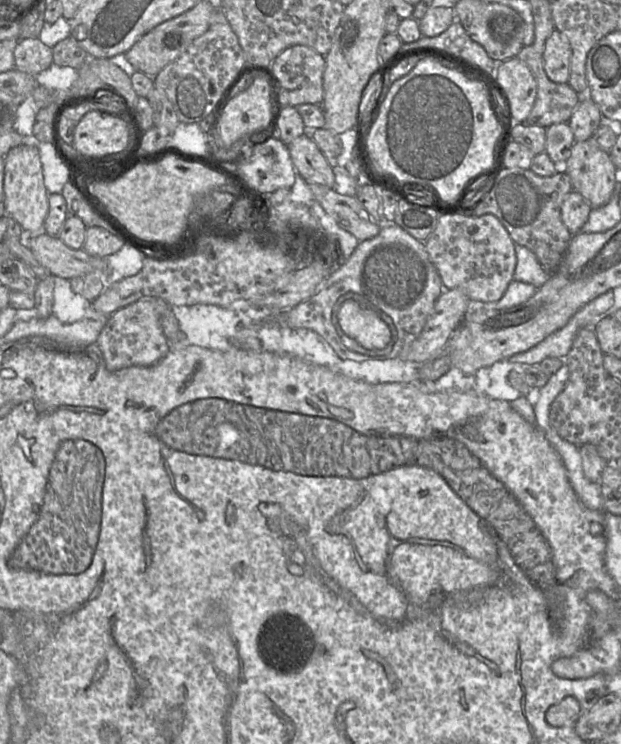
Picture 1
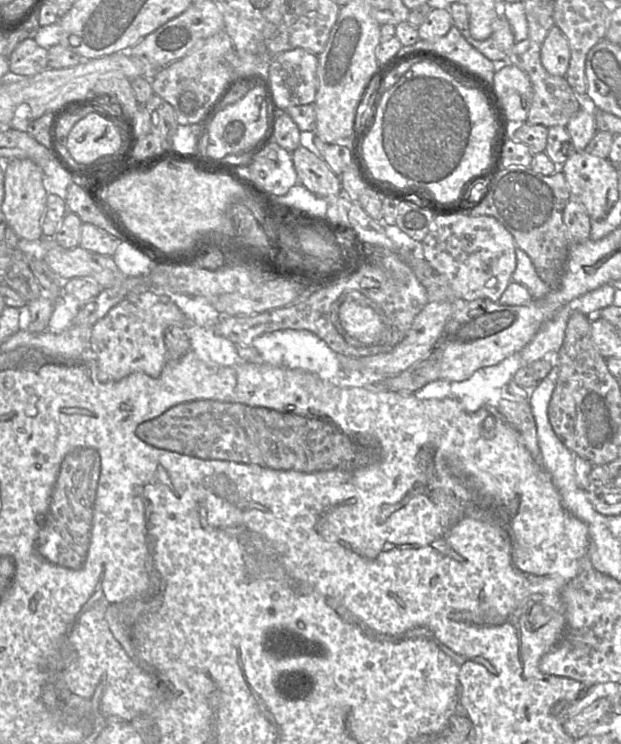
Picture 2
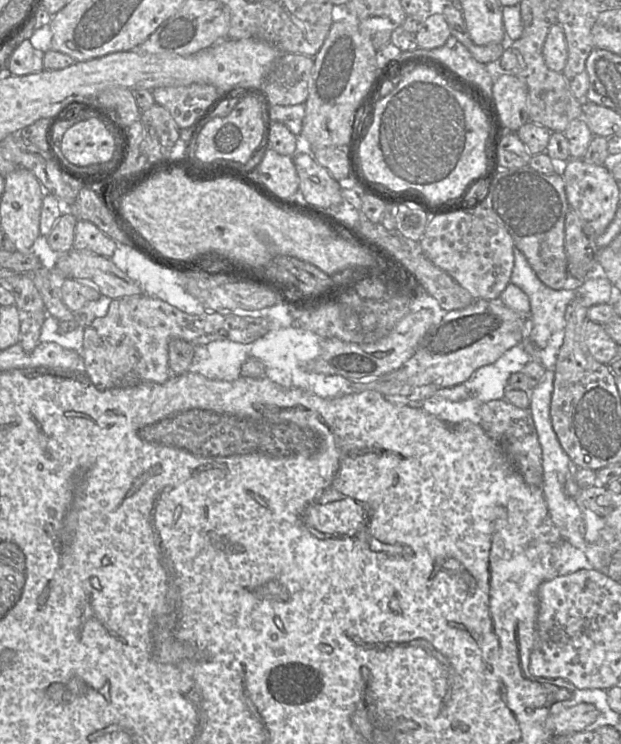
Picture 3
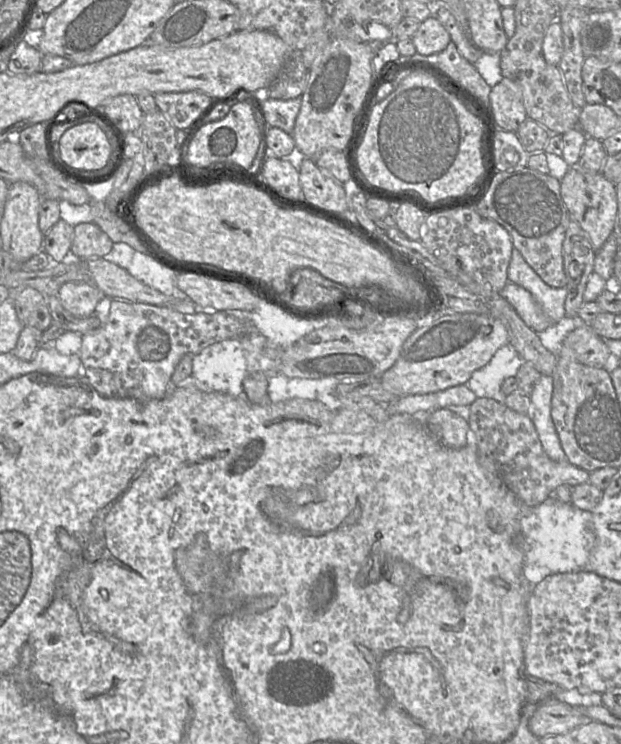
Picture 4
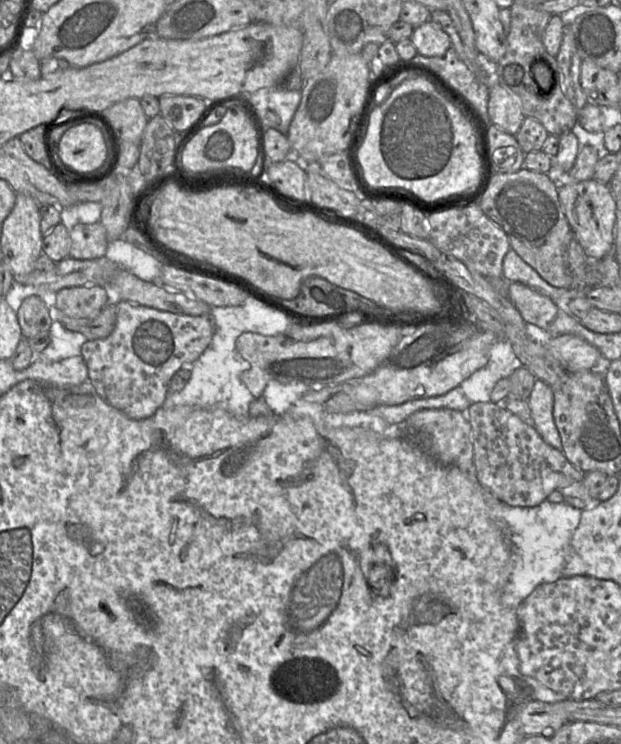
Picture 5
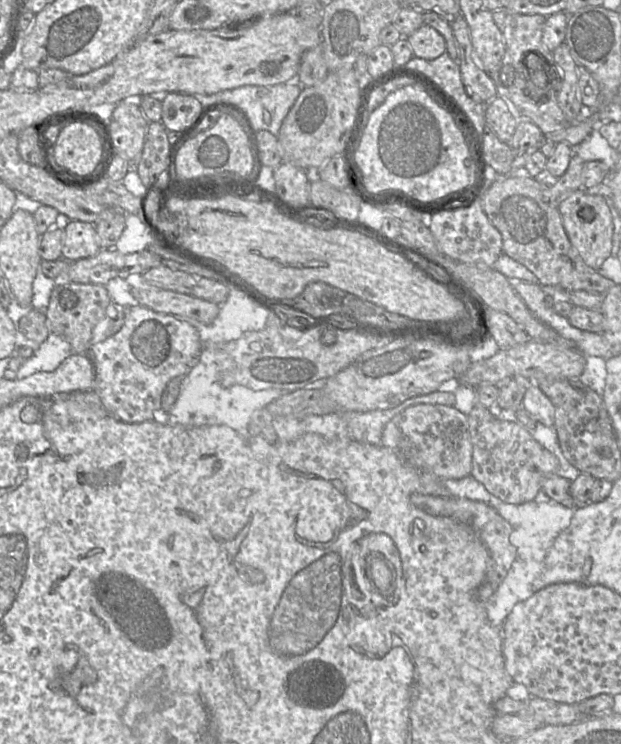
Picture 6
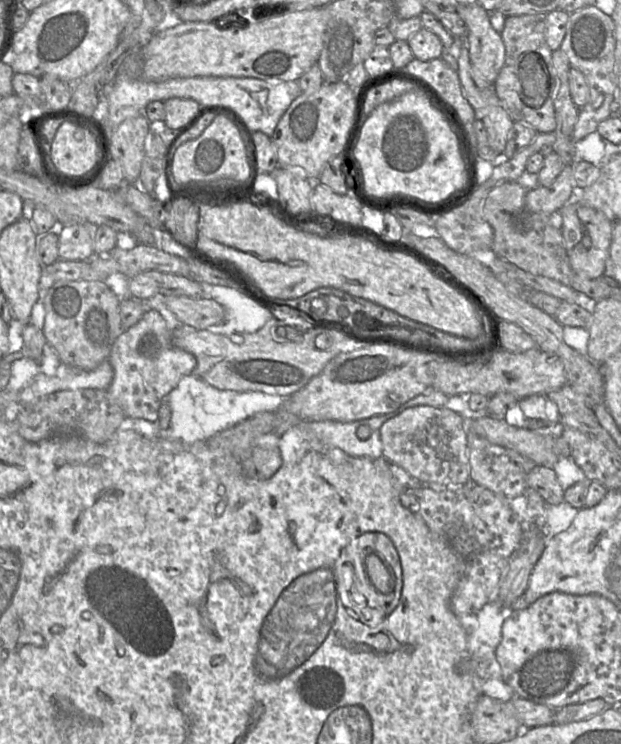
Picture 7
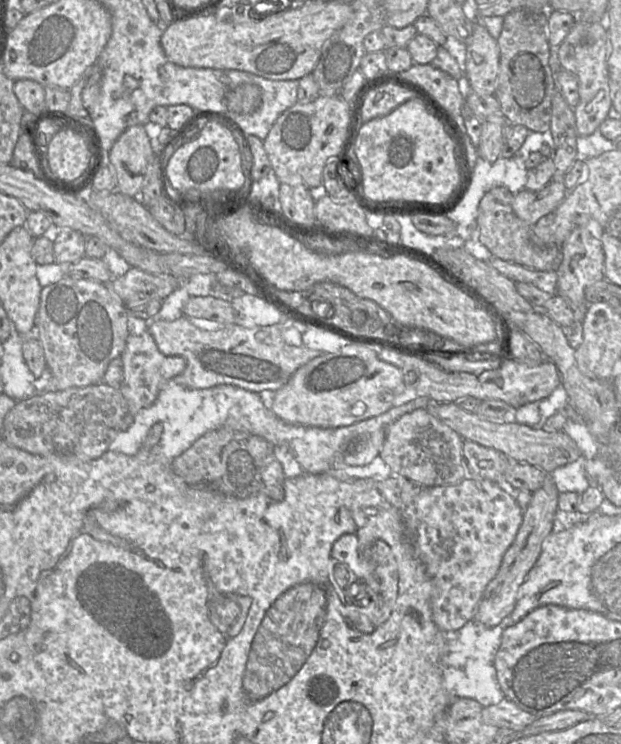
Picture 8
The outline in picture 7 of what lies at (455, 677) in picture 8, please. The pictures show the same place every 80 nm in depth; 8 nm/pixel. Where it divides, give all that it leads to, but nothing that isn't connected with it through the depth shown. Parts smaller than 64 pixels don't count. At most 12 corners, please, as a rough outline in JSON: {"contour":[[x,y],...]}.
{"contour":[[492,598],[476,616],[460,622],[468,635],[473,672],[482,695],[508,702],[516,697],[501,678],[496,649],[512,610]]}

